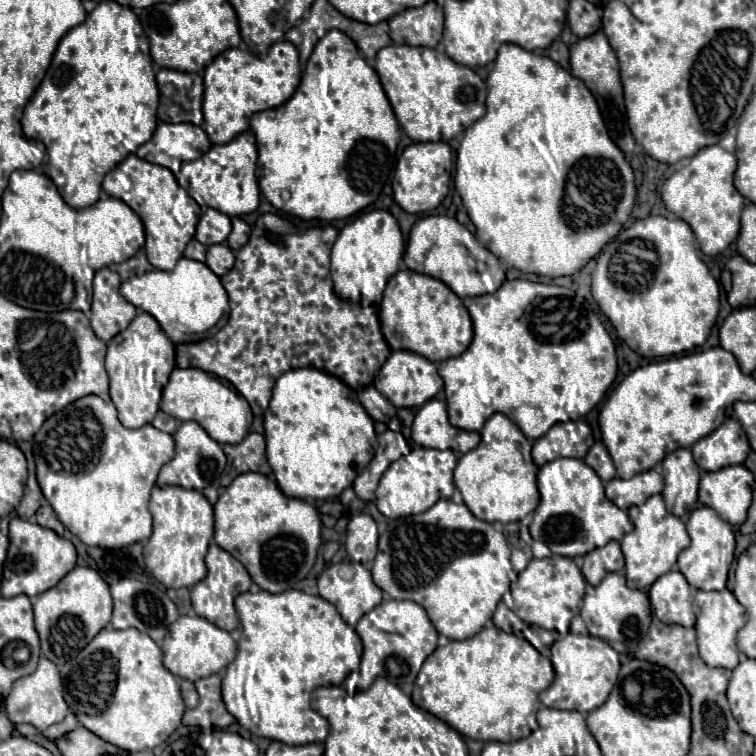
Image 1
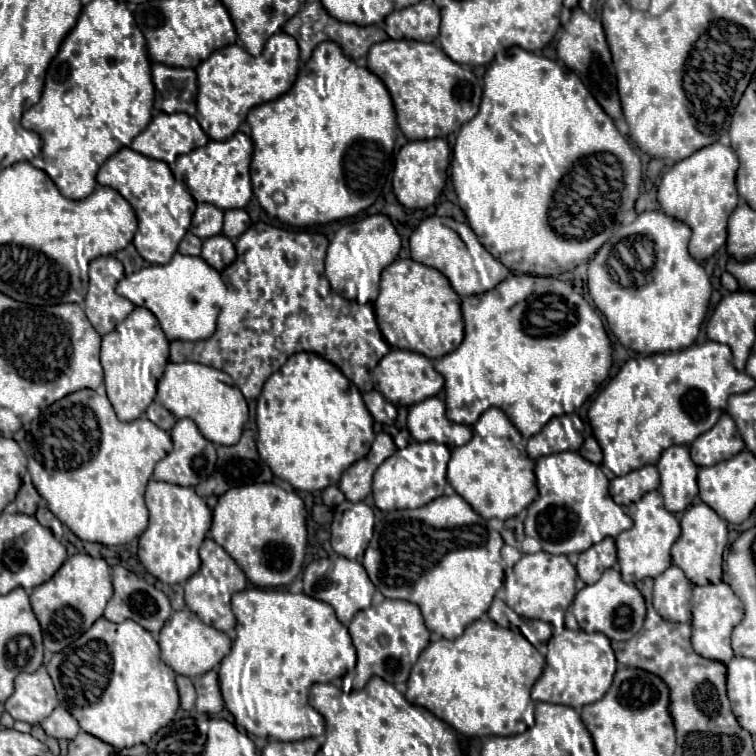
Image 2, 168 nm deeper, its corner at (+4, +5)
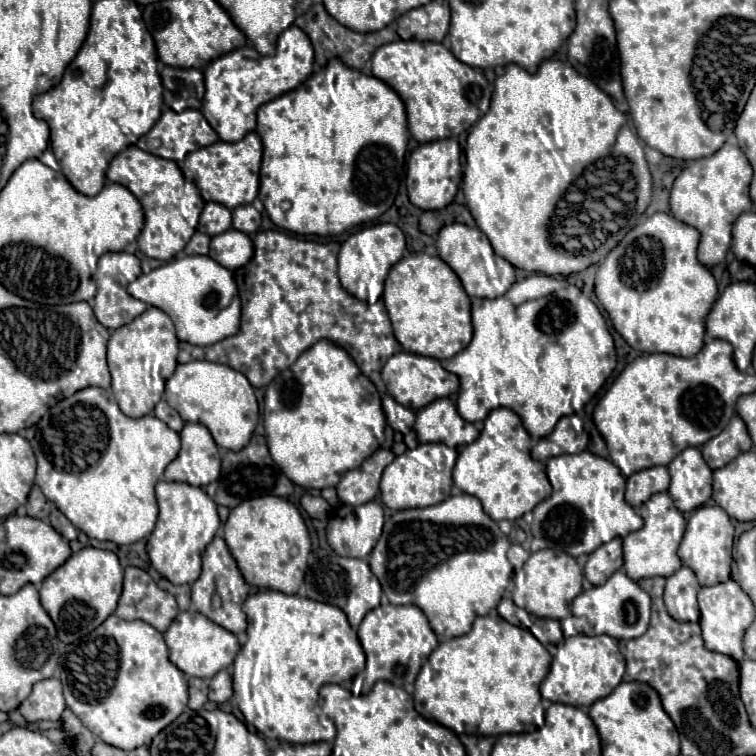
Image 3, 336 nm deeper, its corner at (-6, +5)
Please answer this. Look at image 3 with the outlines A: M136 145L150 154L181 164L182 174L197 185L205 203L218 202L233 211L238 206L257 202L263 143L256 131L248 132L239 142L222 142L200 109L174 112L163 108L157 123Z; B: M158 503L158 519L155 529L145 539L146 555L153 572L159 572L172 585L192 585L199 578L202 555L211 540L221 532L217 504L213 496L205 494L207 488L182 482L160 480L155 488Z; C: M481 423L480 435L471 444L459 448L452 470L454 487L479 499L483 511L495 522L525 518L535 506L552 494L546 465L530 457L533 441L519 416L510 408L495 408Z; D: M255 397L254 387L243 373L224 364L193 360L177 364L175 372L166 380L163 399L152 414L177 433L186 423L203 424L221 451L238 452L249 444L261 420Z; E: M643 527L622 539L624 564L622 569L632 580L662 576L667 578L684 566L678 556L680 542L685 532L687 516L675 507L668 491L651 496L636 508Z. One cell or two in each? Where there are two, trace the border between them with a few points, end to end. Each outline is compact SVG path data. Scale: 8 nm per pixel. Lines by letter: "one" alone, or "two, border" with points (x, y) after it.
A: two, border (219, 141), (217, 140), (191, 151), (181, 163)
B: one
C: one
D: two, border (163, 399), (176, 411), (186, 422)
E: one

